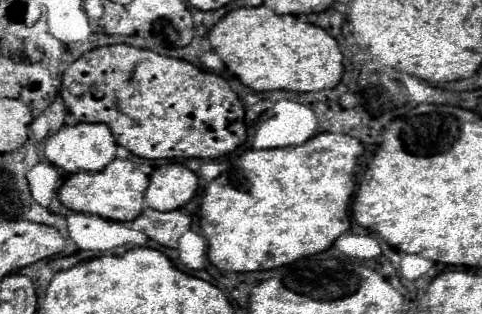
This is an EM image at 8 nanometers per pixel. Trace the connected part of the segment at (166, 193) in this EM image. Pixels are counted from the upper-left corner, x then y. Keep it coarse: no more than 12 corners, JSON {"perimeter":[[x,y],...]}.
{"perimeter":[[166,163],[150,175],[146,205],[184,207],[198,188],[194,171]]}

